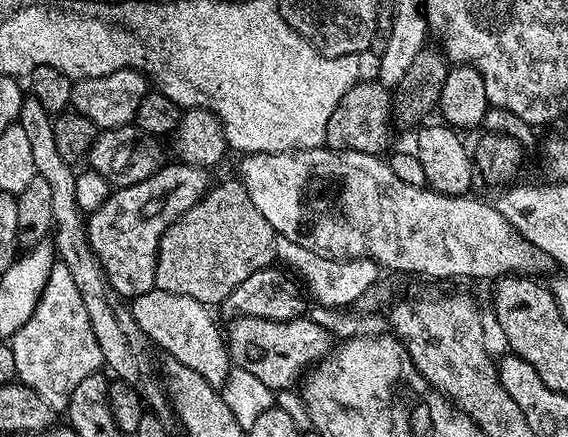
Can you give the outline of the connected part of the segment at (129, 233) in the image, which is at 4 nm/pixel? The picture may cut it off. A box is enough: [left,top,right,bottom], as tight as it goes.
[87,161,209,300]

